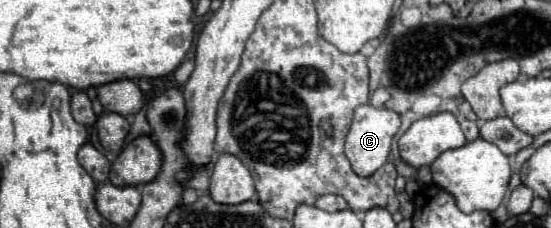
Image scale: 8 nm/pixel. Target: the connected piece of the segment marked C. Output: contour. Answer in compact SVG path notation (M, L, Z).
M364 104L354 110L354 120L346 134L346 156L352 164L352 170L358 176L362 176L362 178L372 176L380 166L386 164L390 146L392 146L392 138L396 136L398 128L400 128L400 116L388 108L374 108L370 104Z

